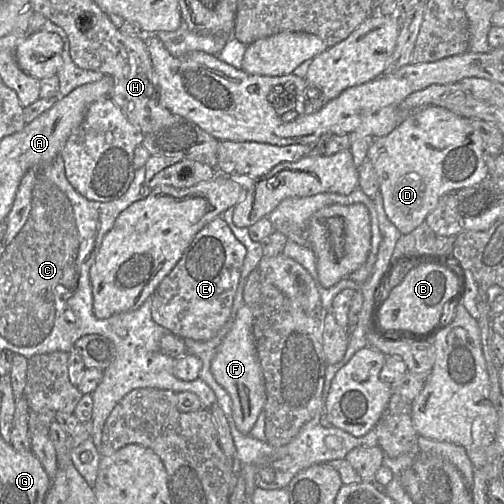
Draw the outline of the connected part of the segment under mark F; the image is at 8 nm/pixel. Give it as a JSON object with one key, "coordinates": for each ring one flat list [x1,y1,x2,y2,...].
{"coordinates":[[244,304,238,310,232,328,217,347,211,361,211,373,231,398,232,417,236,428,248,435,263,410,266,391,253,335,253,316,247,305]]}

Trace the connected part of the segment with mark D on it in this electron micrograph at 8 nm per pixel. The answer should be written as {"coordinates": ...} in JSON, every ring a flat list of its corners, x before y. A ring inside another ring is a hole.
{"coordinates":[[425,106,412,111,388,135,373,139,366,157,377,175,385,213,402,235,423,223,426,216,436,208,442,195,474,186,489,176,482,138,471,126,470,120,439,106]]}

